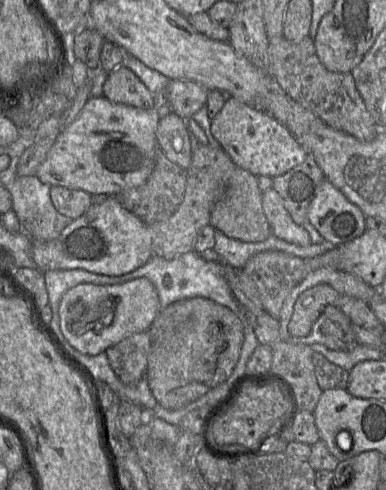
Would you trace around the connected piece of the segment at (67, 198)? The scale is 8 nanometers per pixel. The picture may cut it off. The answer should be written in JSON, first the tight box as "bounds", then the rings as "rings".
{"bounds":[50,186,91,220],"rings":[[[51,186],[50,197],[55,209],[73,220],[82,216],[91,207],[91,194],[63,186]]]}

